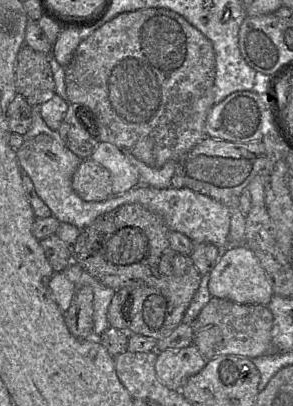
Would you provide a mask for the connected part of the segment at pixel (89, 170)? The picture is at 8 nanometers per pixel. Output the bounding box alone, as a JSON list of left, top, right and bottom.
[71,159,112,201]

